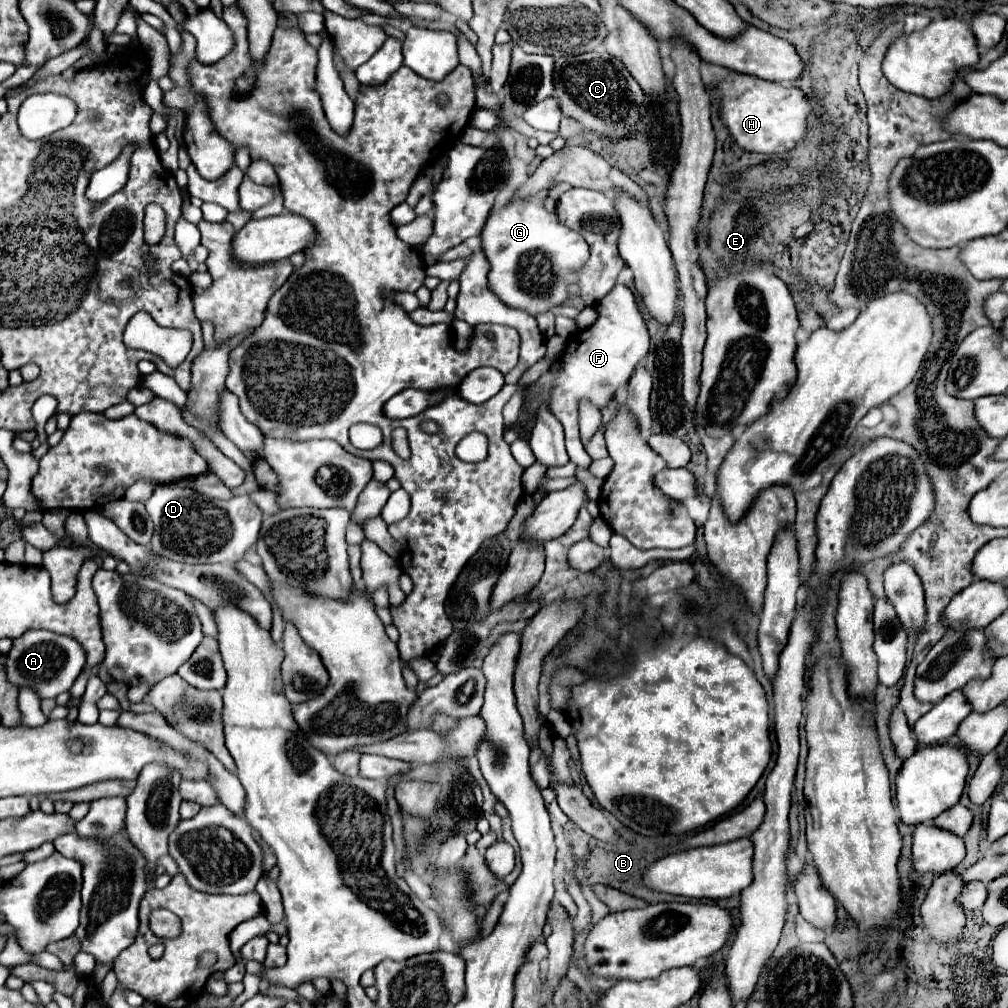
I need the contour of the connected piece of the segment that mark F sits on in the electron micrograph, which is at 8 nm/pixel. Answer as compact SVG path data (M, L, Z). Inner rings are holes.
M616 285L606 297L602 297L596 303L596 311L598 311L598 319L592 327L568 337L566 351L562 355L562 363L558 367L558 373L546 373L540 379L538 397L534 397L534 401L530 403L532 419L536 419L538 405L548 399L552 413L556 415L556 419L564 427L568 457L572 463L578 465L576 479L580 479L588 485L588 499L598 499L602 479L598 479L586 471L586 467L590 465L592 459L584 451L580 435L578 435L578 401L590 399L600 409L604 405L608 405L608 401L614 397L618 387L628 383L628 379L634 371L634 365L638 365L638 361L646 359L648 345L650 345L644 317L640 315L636 297L632 295L632 291L628 287ZM546 379L548 379L548 383L546 383Z

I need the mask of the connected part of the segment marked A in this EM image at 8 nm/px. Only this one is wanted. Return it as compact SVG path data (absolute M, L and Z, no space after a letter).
M30 629L22 637L14 639L14 647L10 649L10 661L6 657L8 679L18 687L30 685L32 689L38 689L38 695L42 699L44 697L54 699L62 691L68 691L76 677L80 675L80 671L84 669L84 665L86 651L76 639L46 629Z

